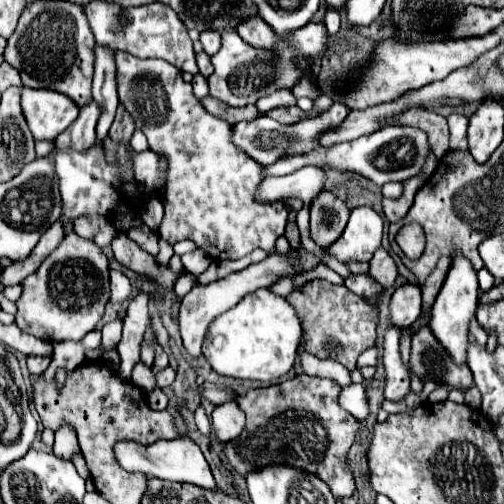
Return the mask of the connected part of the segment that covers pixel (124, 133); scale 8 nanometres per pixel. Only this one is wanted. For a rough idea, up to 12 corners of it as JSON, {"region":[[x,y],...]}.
{"region":[[120,104],[110,128],[114,142],[128,142],[134,132],[130,114]]}

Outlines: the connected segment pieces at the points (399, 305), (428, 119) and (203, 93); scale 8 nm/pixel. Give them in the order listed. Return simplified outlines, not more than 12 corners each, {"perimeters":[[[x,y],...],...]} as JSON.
{"perimeters":[[[402,284],[390,302],[392,324],[410,326],[420,316],[420,288]],[[412,108],[388,126],[414,126],[426,132],[437,157],[449,151],[446,118]],[[202,74],[192,80],[194,96],[204,100],[208,96],[208,84]]]}

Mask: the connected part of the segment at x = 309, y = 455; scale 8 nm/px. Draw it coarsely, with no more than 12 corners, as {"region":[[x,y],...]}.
{"region":[[332,380],[250,390],[234,470],[282,462],[352,496],[360,422]]}

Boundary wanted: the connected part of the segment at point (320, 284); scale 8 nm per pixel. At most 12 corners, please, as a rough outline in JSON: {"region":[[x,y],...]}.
{"region":[[326,280],[286,300],[302,344],[354,370],[376,342],[378,308]]}

